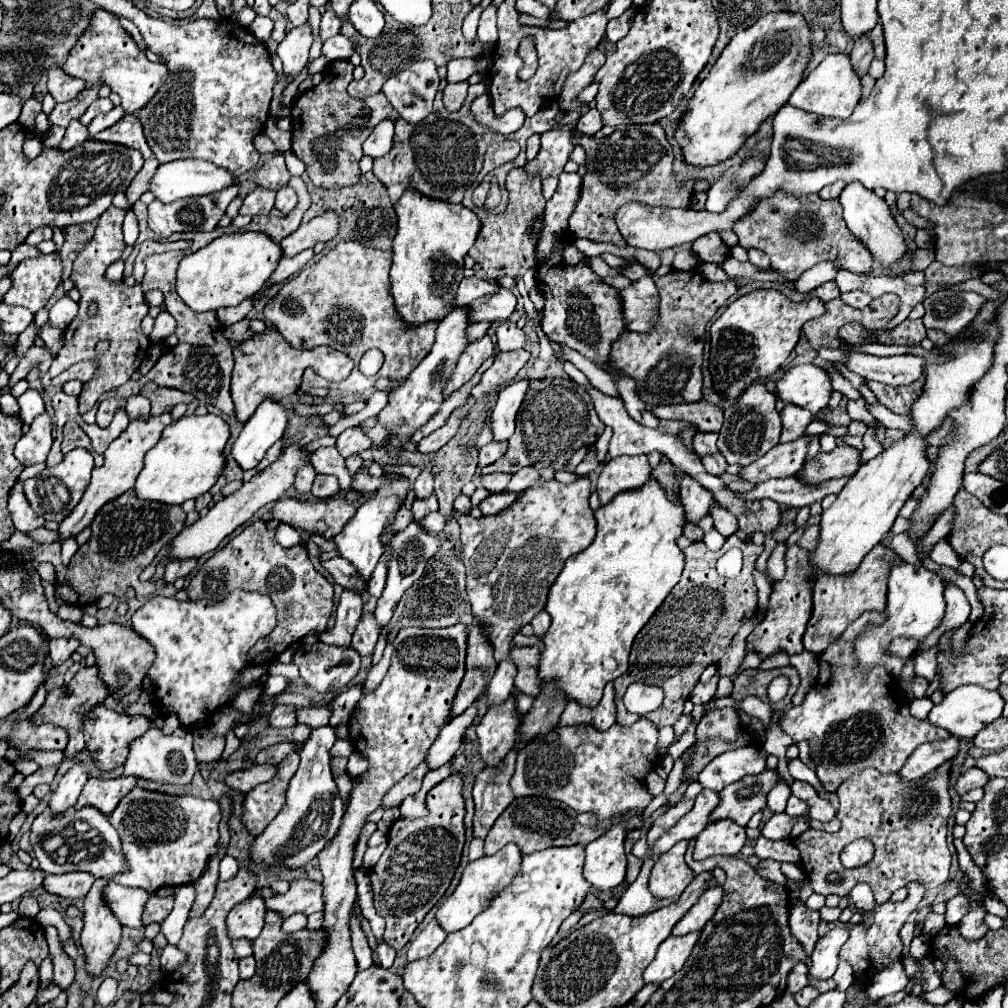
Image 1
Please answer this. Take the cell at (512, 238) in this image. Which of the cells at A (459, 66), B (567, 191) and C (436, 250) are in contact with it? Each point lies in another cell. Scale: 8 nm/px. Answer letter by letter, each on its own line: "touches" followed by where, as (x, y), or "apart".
A: apart
B: touches (534, 260)
C: touches (477, 234)

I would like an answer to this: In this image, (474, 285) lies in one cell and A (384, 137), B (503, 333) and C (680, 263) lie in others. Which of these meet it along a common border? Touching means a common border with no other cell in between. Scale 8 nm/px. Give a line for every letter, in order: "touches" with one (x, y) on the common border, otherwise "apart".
A: apart
B: apart
C: apart

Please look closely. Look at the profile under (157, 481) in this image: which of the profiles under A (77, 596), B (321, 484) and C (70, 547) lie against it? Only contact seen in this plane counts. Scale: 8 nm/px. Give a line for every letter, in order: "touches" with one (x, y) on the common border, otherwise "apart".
A: touches (153, 500)
B: apart
C: apart

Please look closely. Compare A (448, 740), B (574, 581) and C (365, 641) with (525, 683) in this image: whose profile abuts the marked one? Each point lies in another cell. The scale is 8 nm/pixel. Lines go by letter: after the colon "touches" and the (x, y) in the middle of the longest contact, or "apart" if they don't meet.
A: apart
B: touches (538, 667)
C: apart

